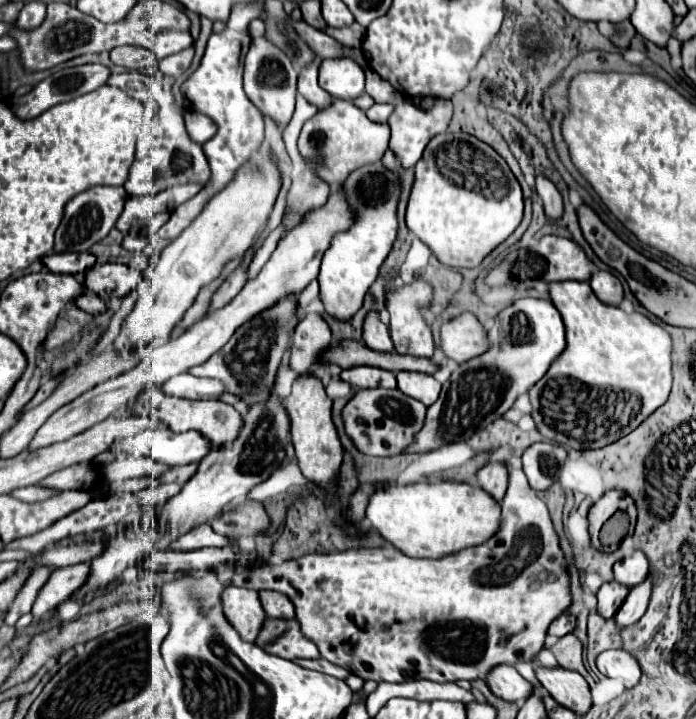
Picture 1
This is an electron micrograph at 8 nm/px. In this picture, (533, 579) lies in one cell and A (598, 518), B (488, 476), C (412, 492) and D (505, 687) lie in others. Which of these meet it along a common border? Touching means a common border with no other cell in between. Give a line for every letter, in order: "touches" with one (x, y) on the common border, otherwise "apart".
A: apart
B: touches (508, 481)
C: touches (455, 552)
D: touches (496, 666)

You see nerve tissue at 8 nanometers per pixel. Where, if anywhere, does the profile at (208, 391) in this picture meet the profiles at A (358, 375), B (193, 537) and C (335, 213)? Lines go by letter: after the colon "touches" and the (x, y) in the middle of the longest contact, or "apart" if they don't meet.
A: apart
B: apart
C: touches (173, 376)

